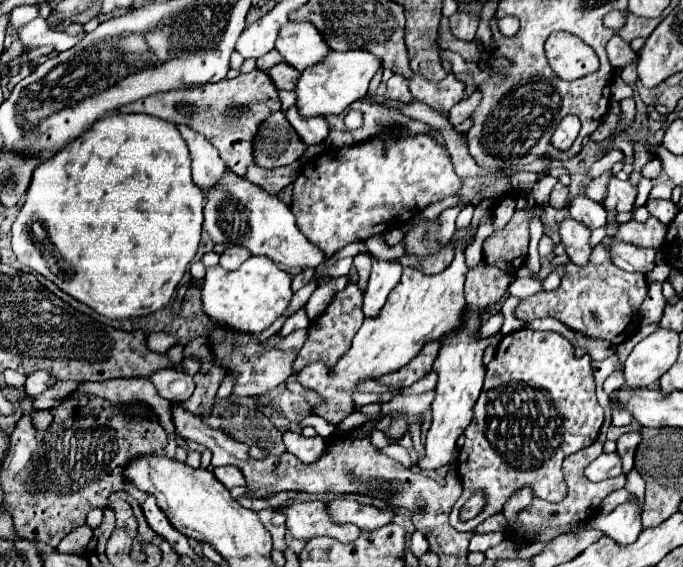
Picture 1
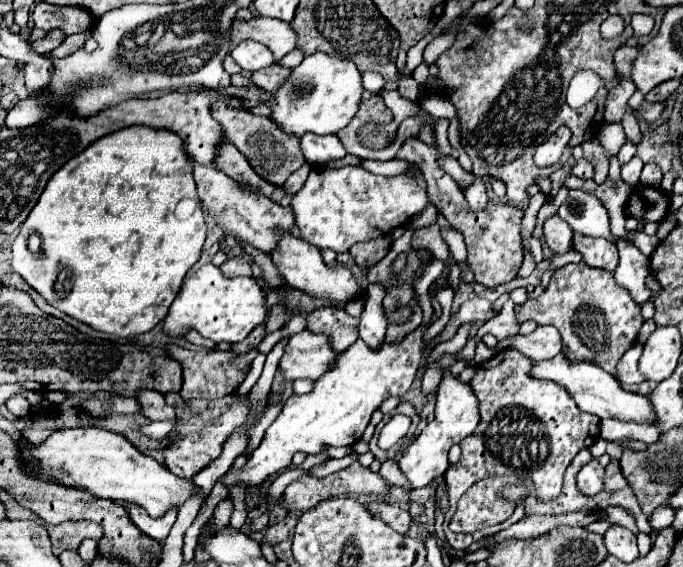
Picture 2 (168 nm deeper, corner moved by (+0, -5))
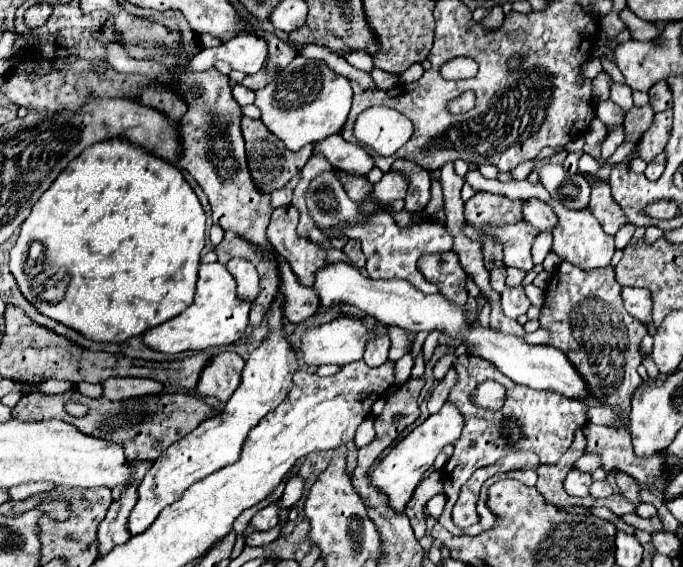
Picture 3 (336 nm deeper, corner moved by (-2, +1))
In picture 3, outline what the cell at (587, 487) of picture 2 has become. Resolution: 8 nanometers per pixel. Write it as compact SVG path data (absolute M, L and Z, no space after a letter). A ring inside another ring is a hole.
M573 468L565 478L565 490L571 496L589 496L589 486L593 484L593 478L589 472L581 472Z

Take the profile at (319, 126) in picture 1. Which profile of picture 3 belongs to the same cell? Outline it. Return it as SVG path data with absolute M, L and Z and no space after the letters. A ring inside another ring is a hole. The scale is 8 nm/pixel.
M341 134L329 136L327 140L315 144L315 152L323 154L333 166L345 172L357 172L361 176L365 176L375 166L371 154L365 148L343 140Z

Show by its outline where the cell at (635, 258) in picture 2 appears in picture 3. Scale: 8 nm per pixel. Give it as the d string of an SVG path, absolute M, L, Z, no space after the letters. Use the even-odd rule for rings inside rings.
M623 288L623 302L625 310L631 312L637 320L643 320L643 324L649 328L649 332L655 330L651 322L651 292L647 288Z

